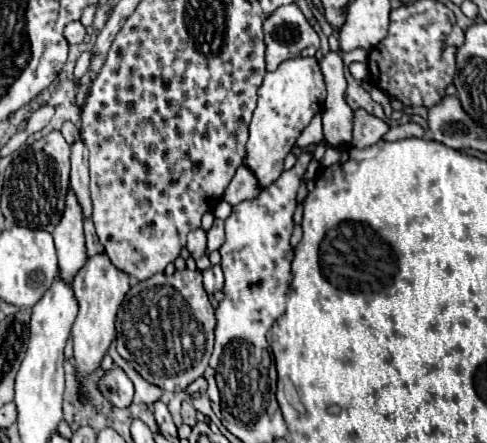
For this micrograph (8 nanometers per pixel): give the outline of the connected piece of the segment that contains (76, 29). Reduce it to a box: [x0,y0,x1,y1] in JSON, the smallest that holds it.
[65,22,85,44]

